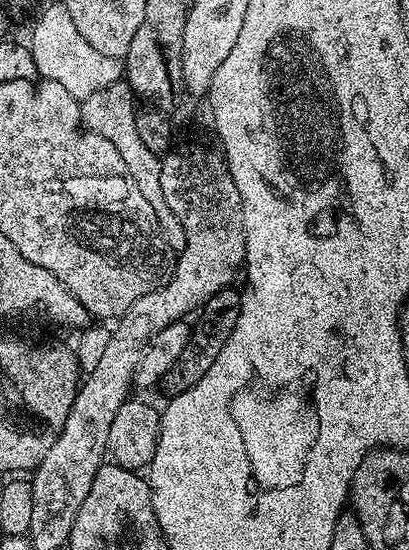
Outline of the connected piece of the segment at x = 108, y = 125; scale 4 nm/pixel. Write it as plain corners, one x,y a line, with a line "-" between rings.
124,79
117,80
110,86
102,87
99,91
87,95
80,102
81,123
95,135
103,135
103,139
107,139
107,143
111,143
111,147
115,147
115,151
119,151
119,159
123,159
123,163
127,163
127,171
131,171
131,179
135,179
135,187
139,187
139,195
143,195
143,199
147,199
147,203
151,203
151,211
155,211
155,219
159,223
167,243
175,251
180,251
185,246
183,227
179,223
179,219
175,219
175,211
171,211
171,207
167,207
167,199
163,199
163,186
159,179
161,157
152,153
141,140
139,131
135,128
137,109
135,104
133,105
133,101
135,102
135,94
129,82

